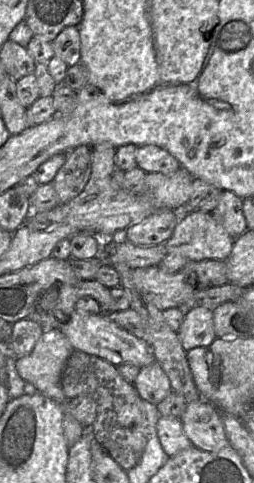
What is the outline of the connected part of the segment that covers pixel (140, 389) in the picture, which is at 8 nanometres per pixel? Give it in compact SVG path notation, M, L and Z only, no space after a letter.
M156 361L140 368L133 385L143 400L154 405L158 405L172 391L168 376Z

